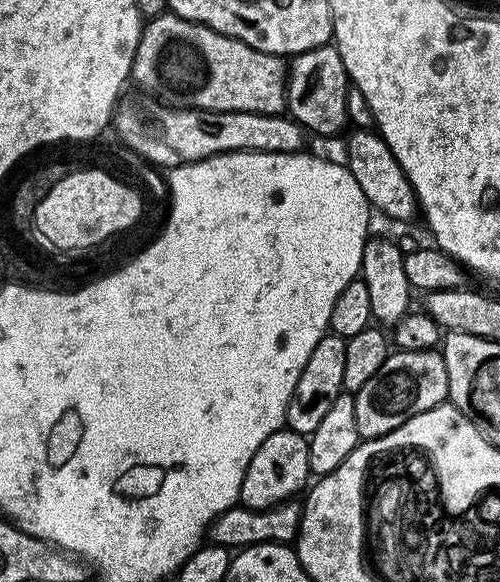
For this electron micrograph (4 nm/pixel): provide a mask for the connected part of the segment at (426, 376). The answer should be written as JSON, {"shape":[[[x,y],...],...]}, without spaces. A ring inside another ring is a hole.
{"shape":[[[395,350],[364,385],[364,389],[353,392],[359,440],[375,439],[392,433],[404,425],[404,421],[416,417],[416,413],[424,413],[447,402],[449,394],[448,369],[437,350]]]}

